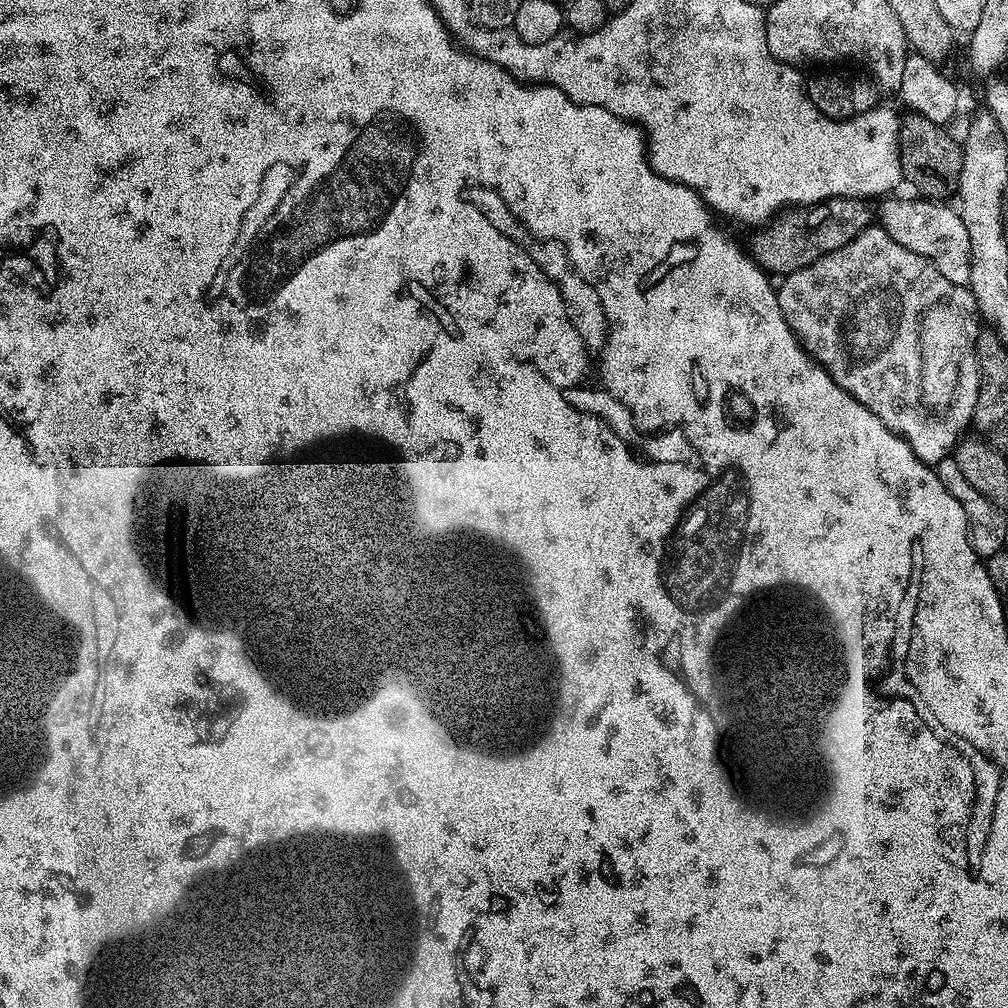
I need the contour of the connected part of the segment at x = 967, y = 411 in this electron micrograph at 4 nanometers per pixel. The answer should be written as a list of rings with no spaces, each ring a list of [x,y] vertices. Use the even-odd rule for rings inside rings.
[[[869,226],[866,230],[862,230],[862,234],[846,242],[846,246],[838,250],[830,250],[830,254],[820,256],[814,262],[810,262],[810,266],[802,266],[802,270],[794,270],[779,282],[781,284],[778,284],[776,294],[778,306],[782,306],[782,318],[786,318],[800,347],[817,364],[822,365],[830,374],[830,378],[834,378],[834,382],[842,386],[842,390],[846,390],[846,394],[850,394],[862,406],[866,406],[870,414],[882,418],[884,425],[895,436],[901,436],[910,446],[910,450],[914,450],[916,457],[924,464],[935,466],[940,461],[949,459],[956,445],[967,433],[964,431],[972,424],[974,406],[978,402],[978,390],[980,389],[980,371],[976,361],[974,342],[982,330],[982,321],[980,313],[976,311],[971,288],[949,282],[942,274],[938,274],[938,270],[930,261],[922,258],[922,254],[914,254],[914,250],[906,250],[906,246],[898,246],[898,242],[894,242],[894,238],[890,238],[890,234],[886,234],[886,230],[879,226]]]

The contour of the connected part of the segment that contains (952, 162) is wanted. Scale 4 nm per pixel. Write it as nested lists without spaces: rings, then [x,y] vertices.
[[[915,114],[903,117],[900,125],[900,170],[905,181],[908,180],[917,188],[921,197],[937,202],[948,202],[959,193],[960,175],[962,174],[962,158],[964,149],[961,141],[956,140],[949,134],[943,124],[930,122],[930,118],[922,118]]]

